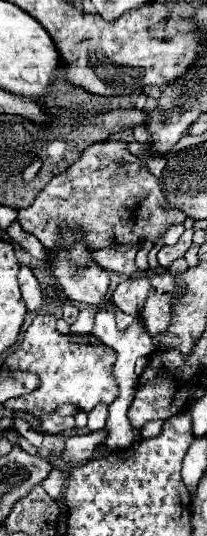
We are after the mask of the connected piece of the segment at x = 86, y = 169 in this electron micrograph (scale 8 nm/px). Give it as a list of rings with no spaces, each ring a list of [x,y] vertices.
[[[126,141],[92,143],[70,169],[52,177],[30,207],[18,211],[22,229],[36,235],[50,251],[58,245],[71,246],[74,231],[84,233],[82,237],[88,249],[144,241],[156,243],[172,225],[180,225],[184,219],[184,211],[176,207],[166,209],[166,197],[160,191],[158,177],[128,151]]]

